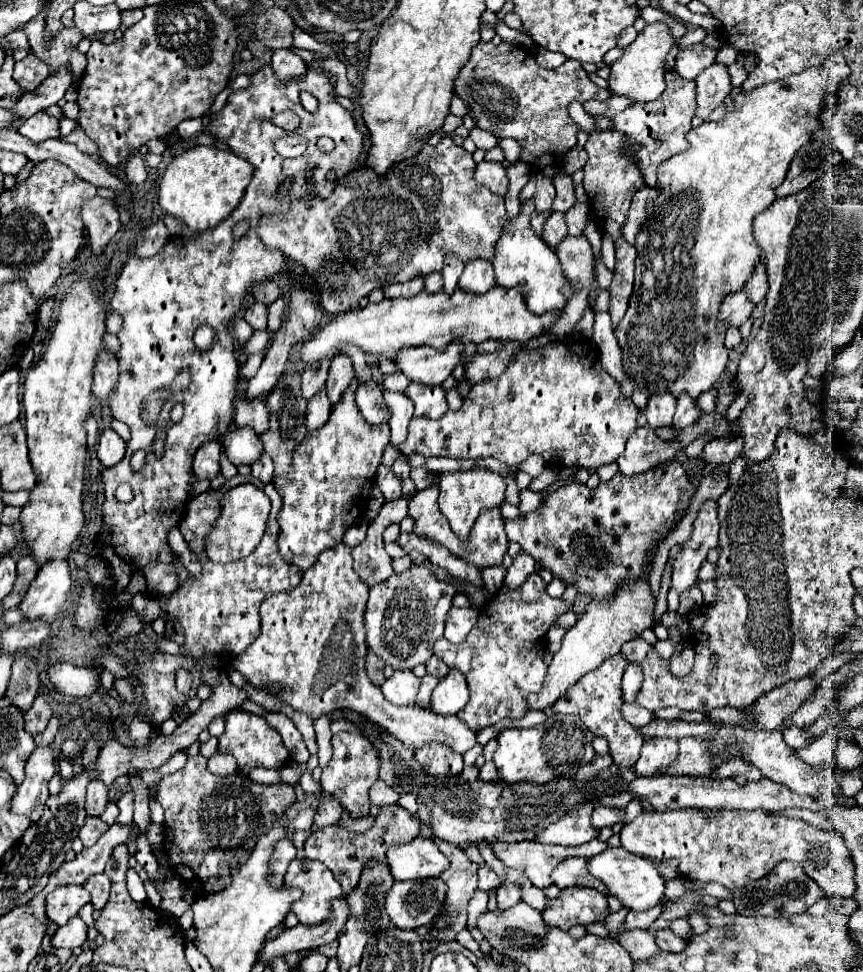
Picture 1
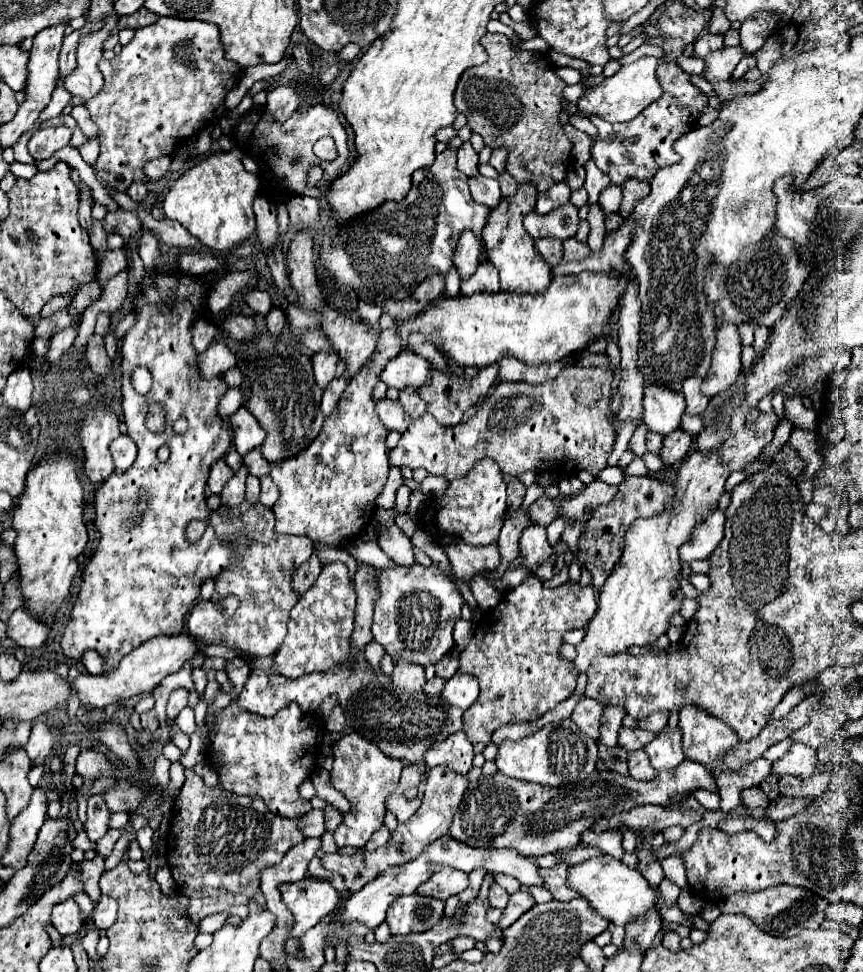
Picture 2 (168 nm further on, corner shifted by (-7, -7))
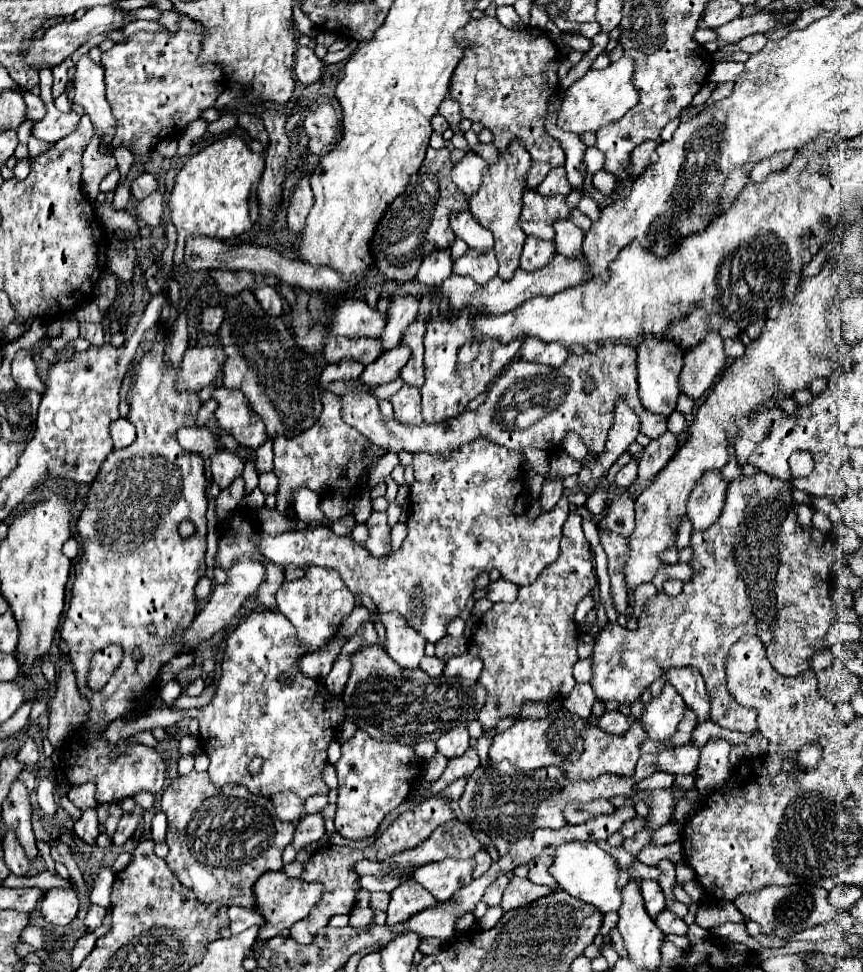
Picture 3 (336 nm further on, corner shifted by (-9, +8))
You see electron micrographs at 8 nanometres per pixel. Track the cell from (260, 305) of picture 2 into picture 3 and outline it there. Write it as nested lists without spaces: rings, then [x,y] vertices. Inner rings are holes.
[[[209,271],[209,279],[227,295],[235,295],[253,287],[251,271]]]

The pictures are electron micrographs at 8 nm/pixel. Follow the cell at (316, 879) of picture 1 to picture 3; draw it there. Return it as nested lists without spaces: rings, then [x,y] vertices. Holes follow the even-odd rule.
[[[269,871],[255,881],[253,893],[255,893],[255,901],[257,901],[255,907],[259,909],[261,917],[265,919],[265,925],[259,927],[257,941],[267,941],[267,939],[279,935],[283,929],[289,929],[293,923],[307,917],[311,913],[311,909],[315,907],[315,903],[319,901],[319,897],[323,895],[323,885],[305,883],[301,879],[291,879],[283,871],[277,871],[277,873]]]

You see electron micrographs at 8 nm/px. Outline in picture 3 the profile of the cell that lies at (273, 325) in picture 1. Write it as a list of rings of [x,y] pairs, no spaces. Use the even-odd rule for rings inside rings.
[[[259,285],[259,287],[255,287],[253,293],[255,293],[259,305],[261,305],[269,315],[279,317],[279,315],[283,313],[283,299],[279,297],[279,293],[277,293],[273,287],[269,287],[269,285]]]

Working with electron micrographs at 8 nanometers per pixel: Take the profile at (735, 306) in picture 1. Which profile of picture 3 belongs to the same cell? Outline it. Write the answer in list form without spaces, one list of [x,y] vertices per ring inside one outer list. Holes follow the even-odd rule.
[[[709,333],[695,349],[685,353],[685,367],[681,371],[681,393],[699,399],[727,367],[723,351],[723,339],[717,333]]]

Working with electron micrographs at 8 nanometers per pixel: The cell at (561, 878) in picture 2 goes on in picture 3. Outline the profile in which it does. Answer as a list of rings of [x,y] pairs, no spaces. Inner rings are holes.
[[[535,857],[529,861],[529,881],[537,883],[537,885],[547,885],[547,887],[553,887],[557,889],[557,881],[549,875],[549,867],[553,863],[553,857]]]

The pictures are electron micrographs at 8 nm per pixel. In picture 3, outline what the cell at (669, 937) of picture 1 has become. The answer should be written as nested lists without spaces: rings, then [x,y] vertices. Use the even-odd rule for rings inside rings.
[[[667,907],[663,909],[663,913],[659,913],[655,917],[657,927],[667,935],[667,933],[675,933],[675,935],[687,935],[687,925],[683,923],[681,917],[677,917],[675,913],[671,913]]]

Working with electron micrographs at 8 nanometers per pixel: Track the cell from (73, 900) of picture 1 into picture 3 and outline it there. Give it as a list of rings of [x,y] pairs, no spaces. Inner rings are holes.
[[[51,889],[45,893],[45,899],[41,901],[41,917],[51,925],[69,925],[79,909],[79,901],[75,891],[63,891],[63,889]]]

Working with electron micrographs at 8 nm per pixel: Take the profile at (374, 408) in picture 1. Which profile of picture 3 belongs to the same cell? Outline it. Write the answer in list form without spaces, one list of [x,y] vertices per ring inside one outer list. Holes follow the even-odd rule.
[[[403,385],[397,395],[391,397],[395,419],[405,425],[421,425],[421,395],[417,387]]]

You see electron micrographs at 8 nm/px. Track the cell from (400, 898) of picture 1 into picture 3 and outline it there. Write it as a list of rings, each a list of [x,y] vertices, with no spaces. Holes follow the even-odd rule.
[[[409,881],[401,887],[397,887],[393,893],[391,893],[391,901],[389,901],[389,907],[387,907],[387,923],[389,925],[397,925],[401,921],[405,921],[405,917],[411,917],[413,913],[421,913],[429,907],[433,907],[435,899],[433,895],[423,889],[417,881]]]

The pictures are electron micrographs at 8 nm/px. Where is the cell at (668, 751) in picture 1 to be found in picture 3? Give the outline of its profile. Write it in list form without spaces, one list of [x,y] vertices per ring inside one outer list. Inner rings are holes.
[[[665,683],[663,691],[651,699],[651,703],[645,705],[641,721],[645,725],[645,731],[649,733],[649,739],[665,741],[675,735],[679,721],[683,719],[685,703],[679,697],[679,693],[673,689],[673,685]]]

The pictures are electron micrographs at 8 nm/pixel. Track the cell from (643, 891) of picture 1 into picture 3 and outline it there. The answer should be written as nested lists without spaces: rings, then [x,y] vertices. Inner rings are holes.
[[[569,841],[561,845],[553,857],[549,875],[557,881],[557,885],[565,893],[573,895],[575,899],[581,899],[583,903],[595,905],[601,913],[619,911],[621,907],[621,891],[615,885],[617,861],[611,855],[607,855],[603,849],[599,849],[593,841]]]

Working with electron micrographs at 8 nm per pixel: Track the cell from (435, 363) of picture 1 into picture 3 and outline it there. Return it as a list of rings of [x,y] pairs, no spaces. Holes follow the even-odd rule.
[[[397,345],[391,351],[383,353],[381,359],[373,361],[371,365],[367,365],[359,379],[369,387],[385,385],[385,383],[389,383],[389,381],[399,377],[399,371],[403,369],[403,365],[407,361],[409,361],[409,349],[405,345]]]

